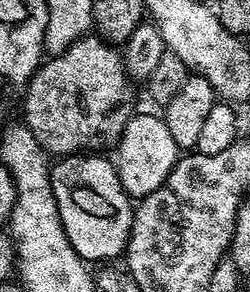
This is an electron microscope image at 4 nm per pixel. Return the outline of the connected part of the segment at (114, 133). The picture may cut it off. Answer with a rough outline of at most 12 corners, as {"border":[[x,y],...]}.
{"border":[[84,36],[25,87],[48,155],[119,145],[136,113],[122,53]]}

